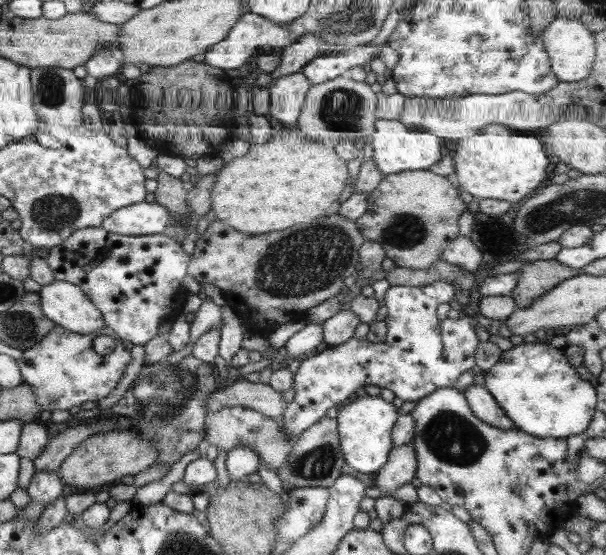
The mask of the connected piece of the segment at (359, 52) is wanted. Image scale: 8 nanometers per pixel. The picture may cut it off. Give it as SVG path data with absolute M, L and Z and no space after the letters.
M369 43L366 46L353 46L348 51L336 49L311 59L300 73L306 75L310 85L327 82L344 76L351 67L362 66L365 62L369 63L371 59L377 58L379 49L381 46L375 49Z

